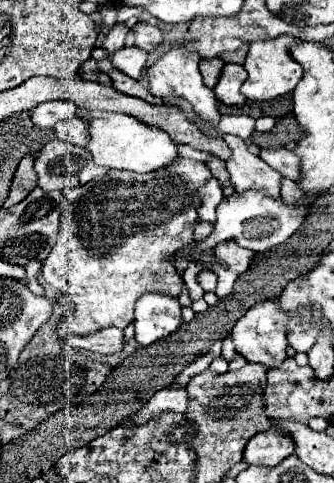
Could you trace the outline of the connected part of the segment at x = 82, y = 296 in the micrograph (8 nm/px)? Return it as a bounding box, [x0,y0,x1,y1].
[43,159,211,335]

